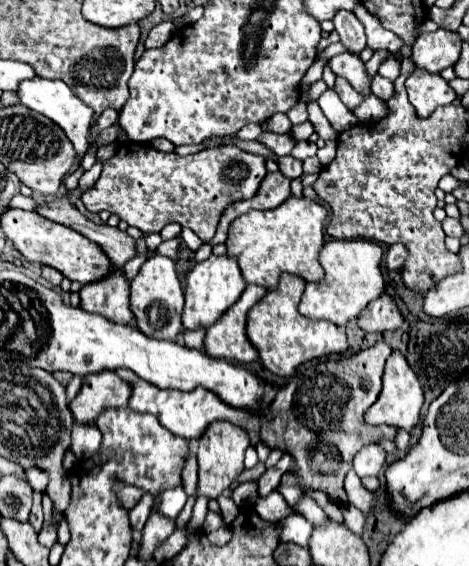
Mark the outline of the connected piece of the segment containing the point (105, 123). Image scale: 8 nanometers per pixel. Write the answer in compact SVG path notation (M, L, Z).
M105 110L103 114L101 114L101 118L99 118L99 122L97 122L97 128L93 128L91 130L91 136L95 138L101 130L105 130L105 128L109 128L109 126L115 126L117 124L117 112L115 110Z

